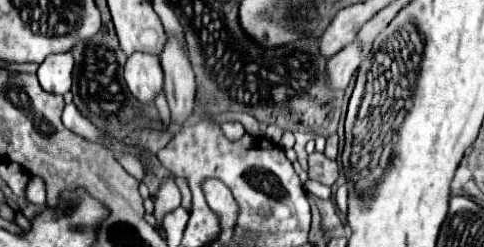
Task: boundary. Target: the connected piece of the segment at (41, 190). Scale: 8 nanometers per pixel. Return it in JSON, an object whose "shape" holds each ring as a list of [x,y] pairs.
{"shape":[[[31,177],[31,183],[27,187],[27,199],[33,205],[45,205],[45,185],[41,179],[37,181],[35,177]]]}

